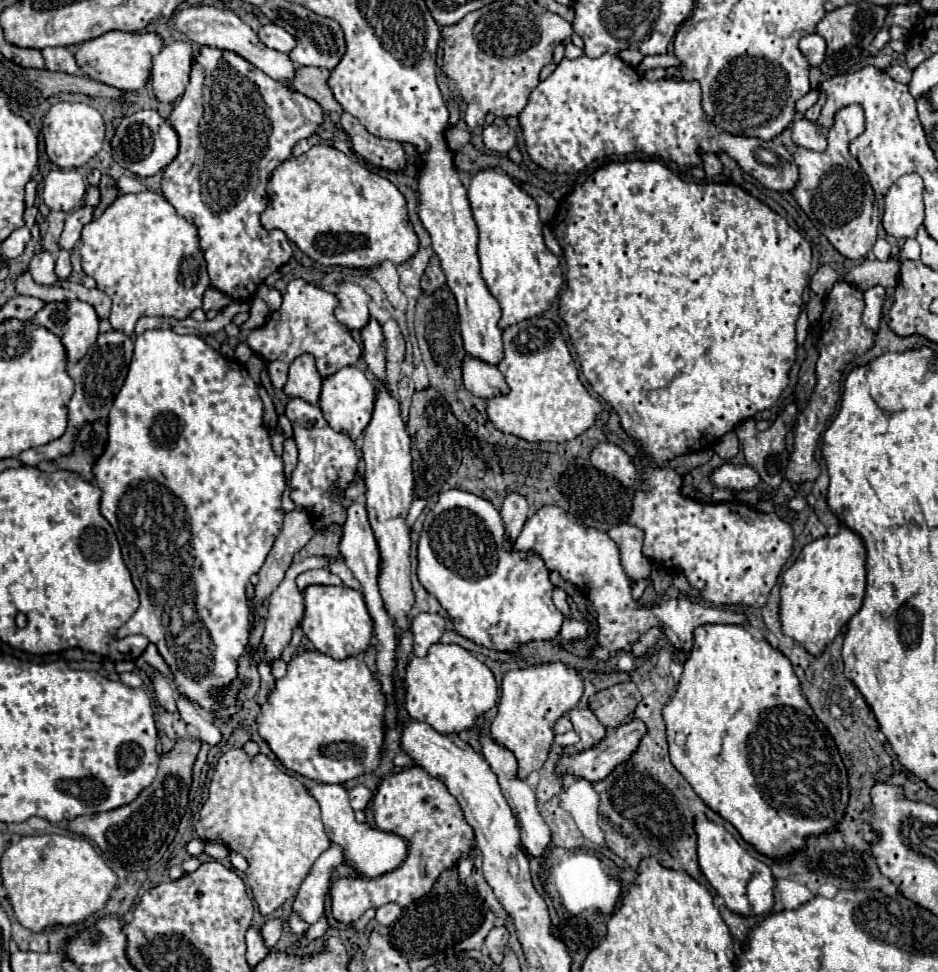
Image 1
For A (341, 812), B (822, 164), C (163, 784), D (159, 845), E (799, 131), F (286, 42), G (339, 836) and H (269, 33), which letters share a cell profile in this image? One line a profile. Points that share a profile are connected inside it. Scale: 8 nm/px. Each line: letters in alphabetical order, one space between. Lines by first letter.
A G
B
C D
E
F H

